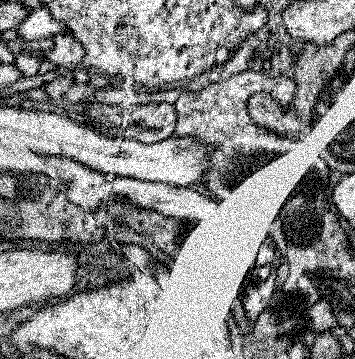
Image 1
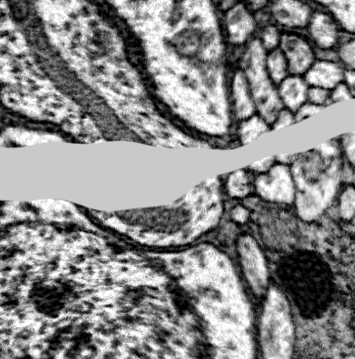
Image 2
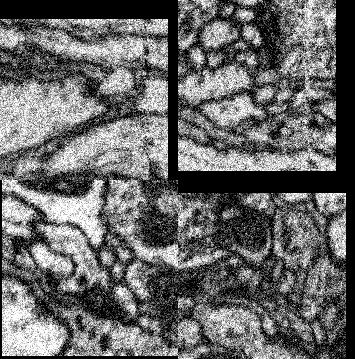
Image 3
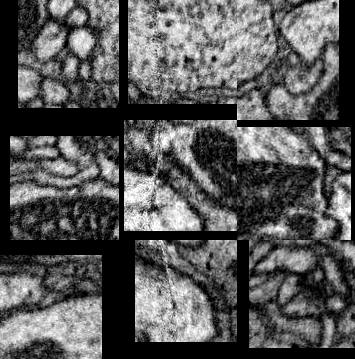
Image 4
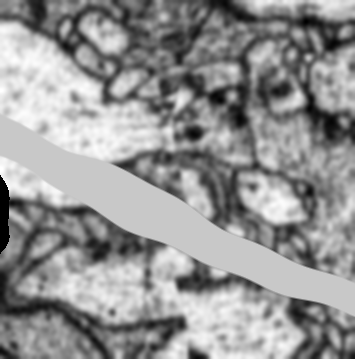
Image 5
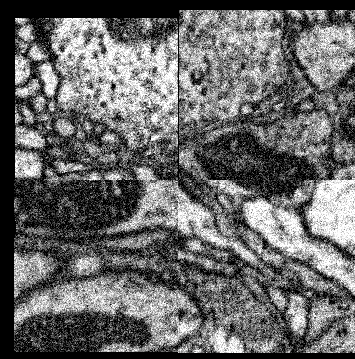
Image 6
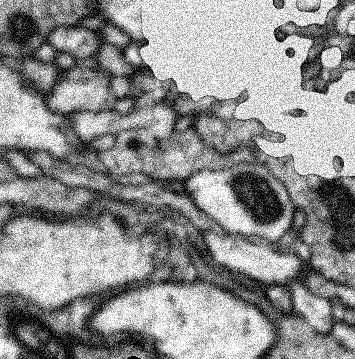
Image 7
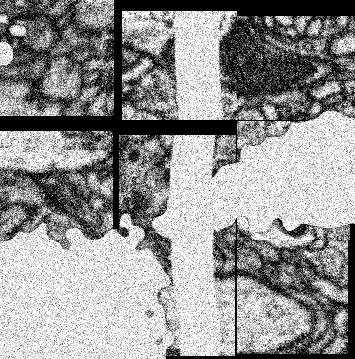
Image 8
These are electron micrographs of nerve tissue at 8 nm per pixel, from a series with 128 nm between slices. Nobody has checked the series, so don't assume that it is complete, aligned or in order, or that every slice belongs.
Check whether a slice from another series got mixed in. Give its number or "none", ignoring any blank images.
2

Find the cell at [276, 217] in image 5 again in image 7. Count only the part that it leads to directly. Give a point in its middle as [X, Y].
[249, 200]

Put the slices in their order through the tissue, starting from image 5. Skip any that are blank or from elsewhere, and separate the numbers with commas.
5, 8, 7, 3, 1, 4, 6

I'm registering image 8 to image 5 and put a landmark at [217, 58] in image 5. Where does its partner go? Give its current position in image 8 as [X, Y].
[171, 109]

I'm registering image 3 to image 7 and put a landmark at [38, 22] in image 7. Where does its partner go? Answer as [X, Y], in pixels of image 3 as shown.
[199, 15]

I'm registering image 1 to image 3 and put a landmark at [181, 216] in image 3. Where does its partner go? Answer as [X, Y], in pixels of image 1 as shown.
[157, 0]

